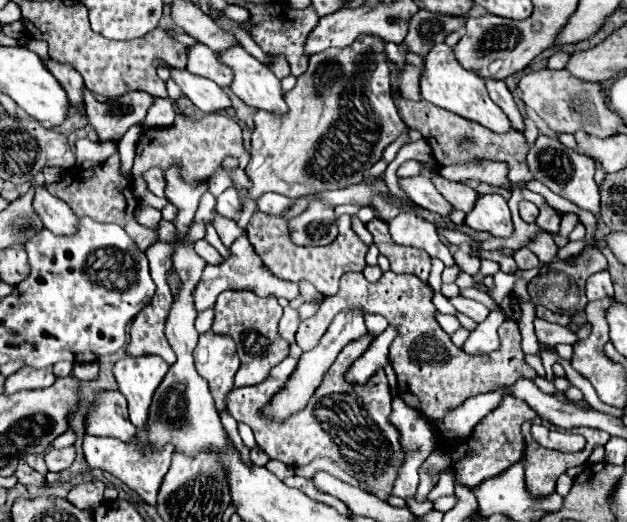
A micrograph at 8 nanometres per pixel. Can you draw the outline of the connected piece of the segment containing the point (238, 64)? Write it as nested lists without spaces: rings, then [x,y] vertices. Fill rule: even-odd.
[[[240,44],[216,52],[216,58],[234,72],[230,90],[240,100],[260,110],[284,114],[286,106],[282,100],[284,92],[280,90],[280,80],[262,62],[248,54]]]

